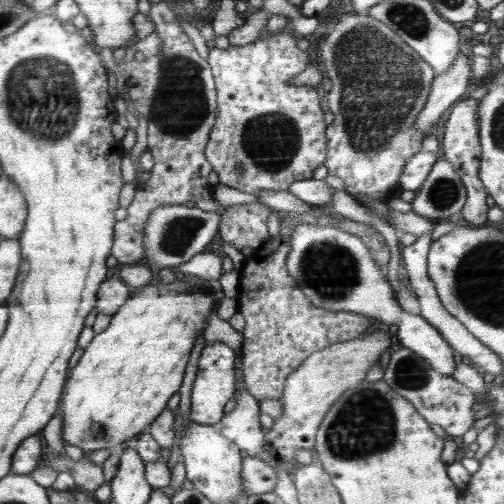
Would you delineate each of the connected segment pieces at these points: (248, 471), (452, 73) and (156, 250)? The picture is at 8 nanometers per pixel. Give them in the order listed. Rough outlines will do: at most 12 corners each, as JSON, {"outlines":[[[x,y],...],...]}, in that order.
{"outlines":[[[244,457],[244,496],[273,491],[276,469],[261,458]],[[460,50],[435,78],[417,130],[431,130],[464,97],[471,59]],[[166,204],[151,214],[144,260],[178,266],[214,240],[220,215]]]}

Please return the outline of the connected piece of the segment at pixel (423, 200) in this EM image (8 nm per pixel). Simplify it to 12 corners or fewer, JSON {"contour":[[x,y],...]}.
{"contour":[[441,154],[412,211],[435,221],[463,210],[467,188]]}

